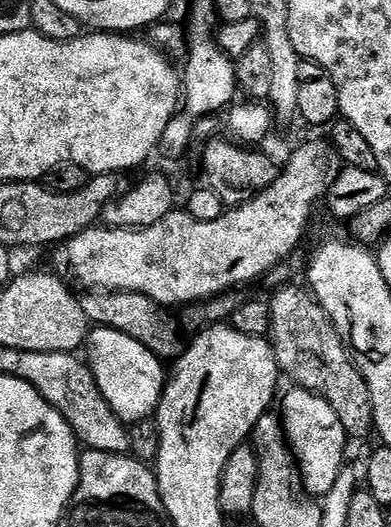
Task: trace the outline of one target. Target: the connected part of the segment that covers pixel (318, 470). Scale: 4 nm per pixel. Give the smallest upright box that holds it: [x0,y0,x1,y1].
[282,387,350,499]

